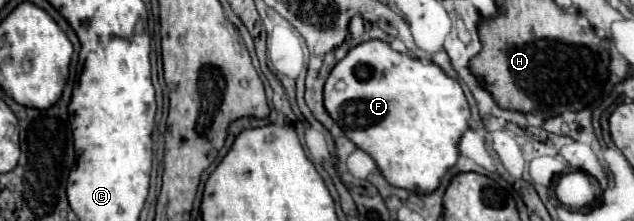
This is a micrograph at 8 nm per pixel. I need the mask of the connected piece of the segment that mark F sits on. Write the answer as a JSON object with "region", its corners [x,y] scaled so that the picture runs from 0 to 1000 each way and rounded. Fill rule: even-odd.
{"region":[[[585,176],[557,213],[522,321],[509,403],[509,466],[525,548],[541,602],[576,692],[588,710],[610,828],[655,873],[683,873],[708,756],[721,738],[721,647],[740,584],[743,502],[730,403],[721,367],[705,348],[677,267],[655,267],[632,249],[614,195]]]}

